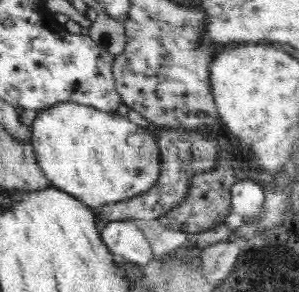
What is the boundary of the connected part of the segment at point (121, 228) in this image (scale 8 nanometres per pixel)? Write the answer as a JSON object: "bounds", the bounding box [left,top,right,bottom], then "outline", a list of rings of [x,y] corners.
{"bounds":[99,220,152,265],"outline":[[[134,220],[109,221],[101,225],[99,234],[113,254],[120,254],[128,262],[146,265],[152,261],[148,240]]]}

